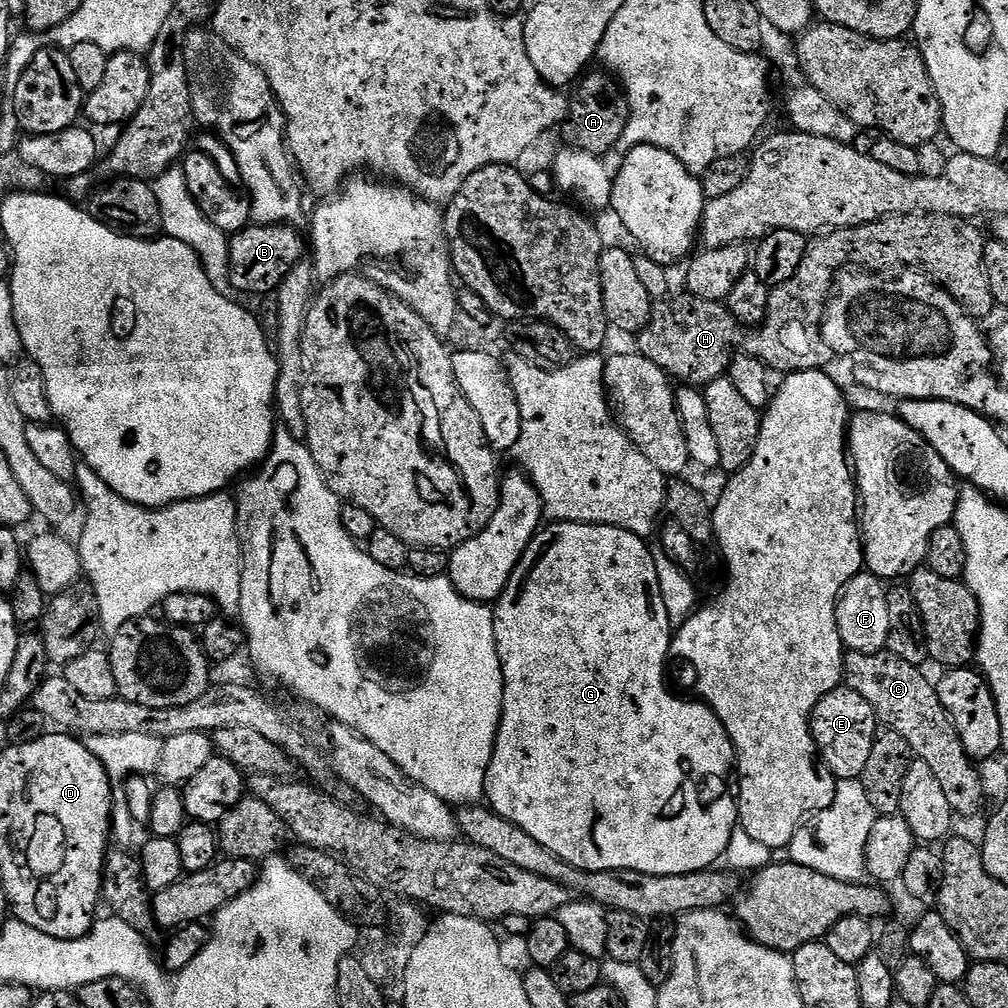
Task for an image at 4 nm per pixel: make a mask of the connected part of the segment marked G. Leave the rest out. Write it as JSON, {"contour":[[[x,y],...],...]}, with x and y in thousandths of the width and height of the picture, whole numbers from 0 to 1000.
{"contour":[[[548,518],[539,526],[528,533],[526,542],[518,550],[514,562],[508,567],[496,594],[490,599],[490,629],[492,630],[492,644],[496,650],[496,660],[500,666],[500,707],[496,710],[496,723],[492,729],[492,739],[486,752],[484,761],[484,771],[480,777],[483,797],[492,809],[502,812],[510,819],[522,823],[530,835],[538,835],[542,843],[554,847],[562,855],[565,855],[569,860],[576,861],[582,865],[620,865],[629,863],[637,867],[649,867],[650,869],[660,869],[661,867],[685,867],[686,865],[697,865],[705,862],[710,852],[717,850],[722,843],[722,836],[726,826],[732,821],[732,794],[729,789],[722,787],[722,765],[725,767],[728,762],[728,747],[726,737],[716,720],[716,716],[708,708],[708,704],[693,693],[674,694],[671,690],[663,688],[663,679],[659,676],[659,658],[665,655],[667,645],[667,633],[669,624],[665,613],[661,609],[661,597],[657,597],[657,581],[653,581],[653,565],[649,562],[649,554],[644,537],[638,532],[630,532],[616,524],[601,522],[600,520],[561,520],[559,518]]]}

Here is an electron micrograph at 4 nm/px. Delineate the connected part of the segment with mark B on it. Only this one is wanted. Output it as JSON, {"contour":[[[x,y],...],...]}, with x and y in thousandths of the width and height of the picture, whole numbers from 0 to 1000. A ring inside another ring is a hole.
{"contour":[[[251,221],[239,230],[229,231],[226,239],[228,264],[226,281],[232,287],[243,290],[246,294],[262,294],[265,290],[273,291],[282,282],[286,273],[294,267],[304,254],[304,238],[293,234],[293,229],[282,224]]]}

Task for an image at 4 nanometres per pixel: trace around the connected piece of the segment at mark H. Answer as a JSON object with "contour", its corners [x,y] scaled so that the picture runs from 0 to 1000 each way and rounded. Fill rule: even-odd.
{"contour":[[[906,212],[903,214],[878,214],[865,222],[856,222],[850,226],[827,226],[816,232],[810,232],[802,239],[800,256],[796,256],[796,264],[792,264],[792,272],[784,276],[784,280],[773,282],[765,287],[763,292],[762,309],[753,324],[740,325],[733,320],[722,309],[721,305],[712,298],[694,298],[688,293],[678,292],[672,298],[663,296],[652,301],[647,307],[647,314],[641,324],[633,331],[635,337],[634,352],[639,353],[649,363],[663,370],[668,378],[691,387],[698,382],[708,379],[713,373],[721,370],[726,362],[726,354],[731,347],[737,346],[743,353],[750,354],[756,360],[764,362],[767,370],[781,371],[784,369],[799,369],[800,367],[817,367],[825,360],[827,350],[817,338],[813,323],[817,319],[817,307],[822,293],[827,285],[827,279],[834,268],[848,264],[870,272],[876,271],[876,266],[889,266],[892,262],[901,268],[912,268],[922,275],[928,276],[965,315],[980,313],[989,300],[982,292],[982,280],[978,280],[976,267],[976,243],[978,234],[967,226],[965,219],[951,214],[922,214]]]}

